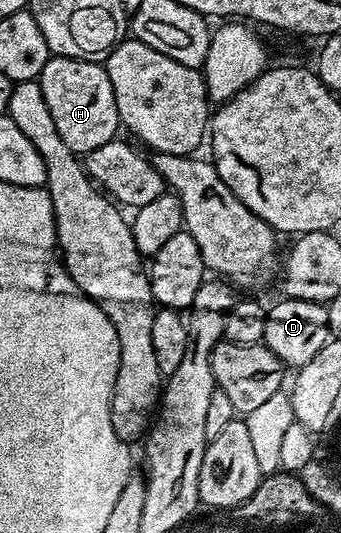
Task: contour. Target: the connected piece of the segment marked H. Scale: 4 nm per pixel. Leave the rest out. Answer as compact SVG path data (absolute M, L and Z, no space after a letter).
M52 56L38 79L42 96L46 96L46 104L50 107L50 116L54 116L58 136L62 136L66 148L78 156L87 156L94 148L102 148L102 144L113 141L117 137L116 130L121 129L110 76L98 63L87 58Z

